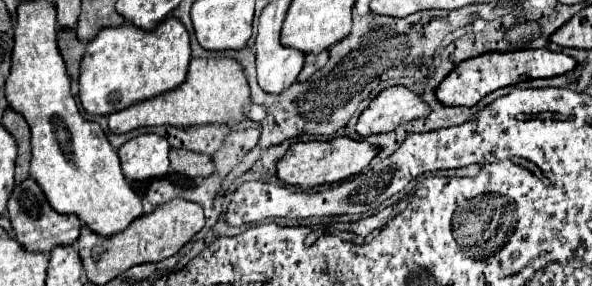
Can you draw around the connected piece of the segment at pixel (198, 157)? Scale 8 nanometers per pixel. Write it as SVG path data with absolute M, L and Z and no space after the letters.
M171 149L169 153L171 159L171 169L177 173L183 173L187 177L207 177L213 173L213 163L209 155L195 153L189 149Z

